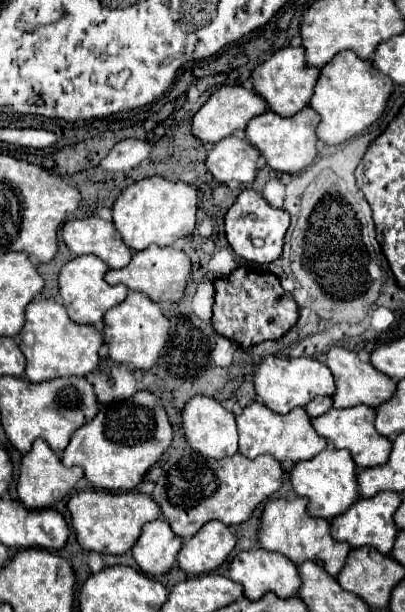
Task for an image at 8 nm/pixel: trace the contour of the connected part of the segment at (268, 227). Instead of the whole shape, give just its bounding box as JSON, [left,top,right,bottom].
[225,189,289,263]

